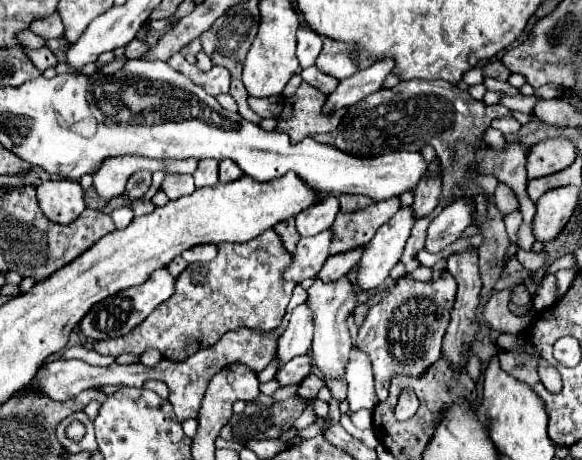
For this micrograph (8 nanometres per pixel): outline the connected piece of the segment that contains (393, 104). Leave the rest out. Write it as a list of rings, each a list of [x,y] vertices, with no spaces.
[[[402,81],[392,89],[380,89],[348,107],[338,129],[326,135],[316,135],[314,141],[332,145],[354,157],[376,157],[392,151],[420,151],[424,145],[432,145],[442,165],[452,173],[444,175],[442,183],[446,199],[450,197],[450,185],[454,185],[454,181],[476,177],[468,171],[468,165],[474,161],[474,147],[484,143],[482,131],[490,127],[490,121],[506,115],[506,107],[474,101],[466,91],[446,81]]]

